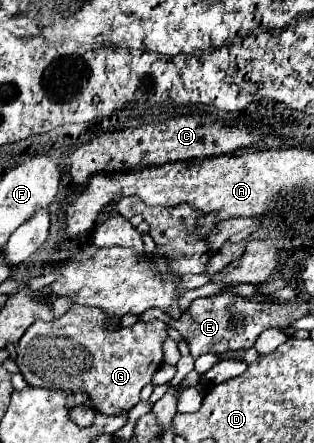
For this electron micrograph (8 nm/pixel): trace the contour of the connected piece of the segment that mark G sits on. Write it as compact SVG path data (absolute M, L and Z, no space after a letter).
M73 305L63 317L53 321L33 323L17 345L17 365L25 375L25 381L33 387L45 389L63 389L63 391L85 391L93 407L103 415L113 415L129 411L137 401L141 389L151 383L155 371L163 363L163 341L169 337L169 325L163 321L137 321L135 327L117 327L111 329L107 321L113 321L105 311L85 305Z

